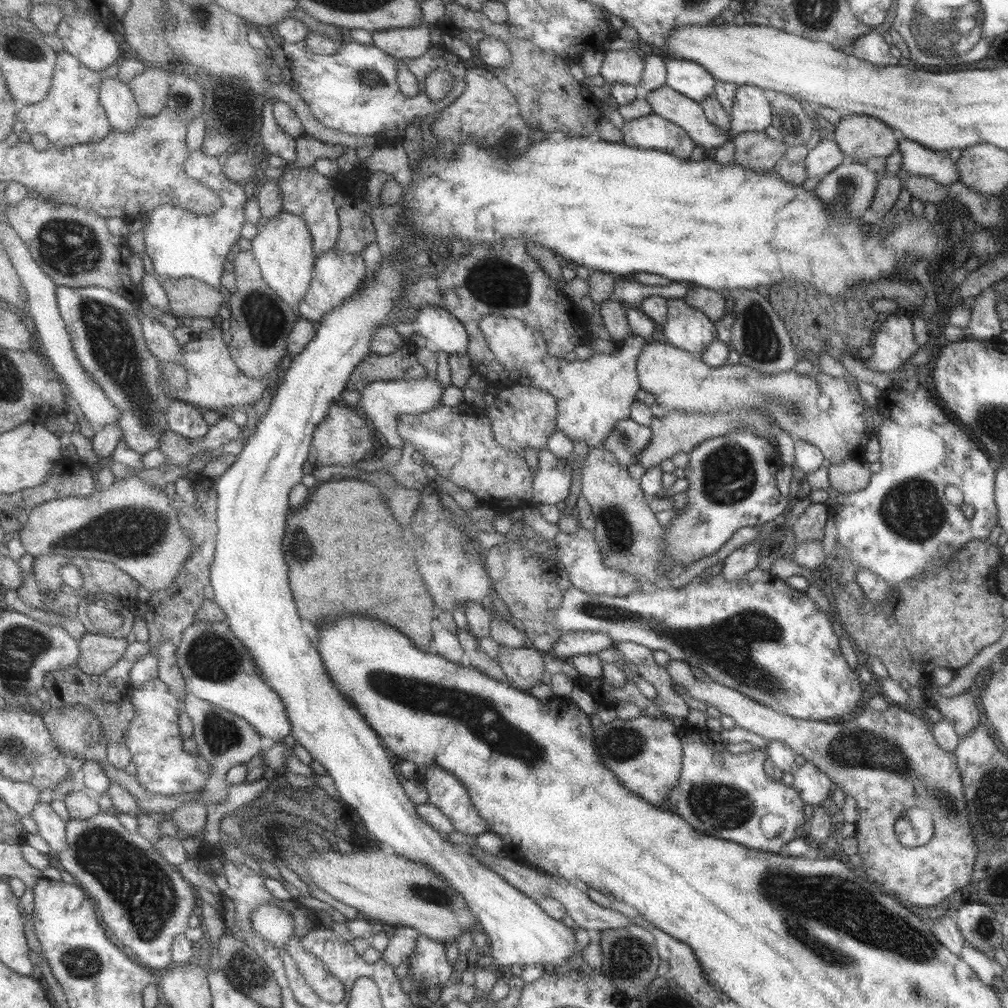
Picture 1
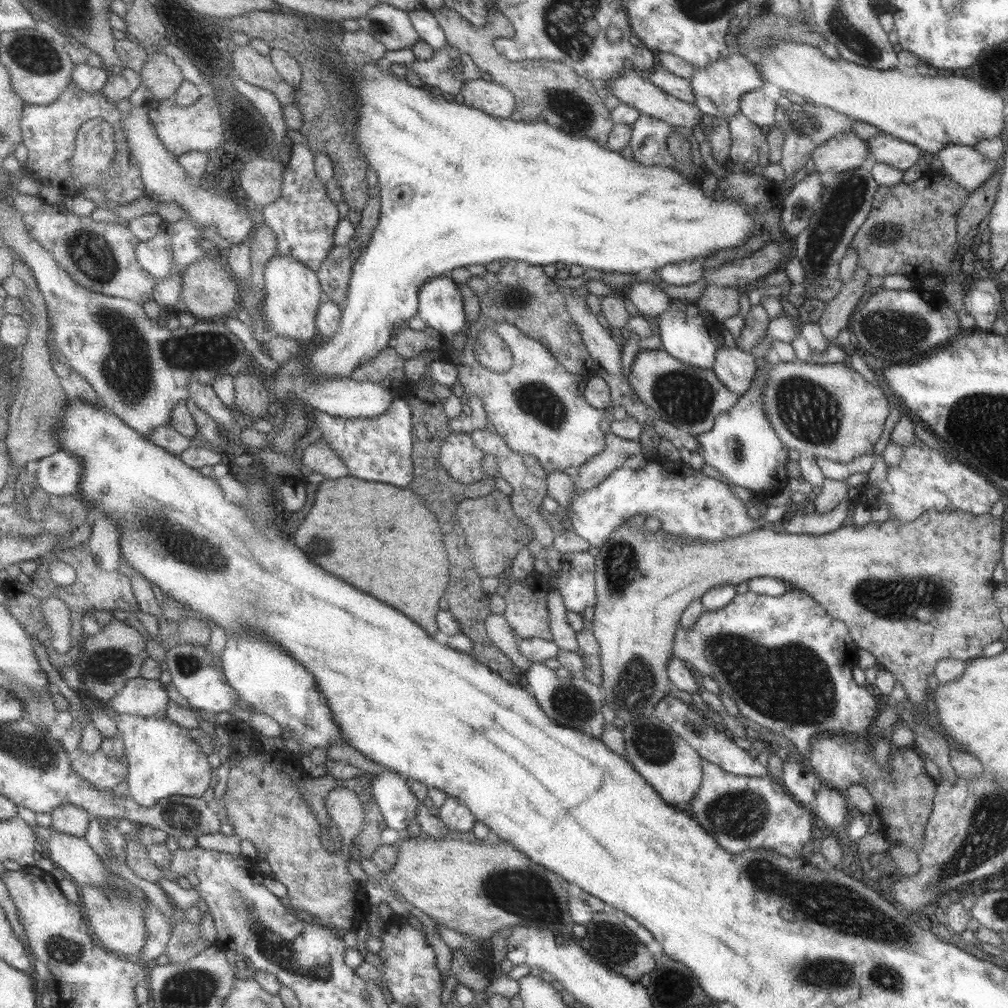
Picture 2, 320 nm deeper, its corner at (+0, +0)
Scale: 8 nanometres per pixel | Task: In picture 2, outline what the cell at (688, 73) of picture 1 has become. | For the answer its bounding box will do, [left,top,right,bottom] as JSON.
[690,54,764,122]

